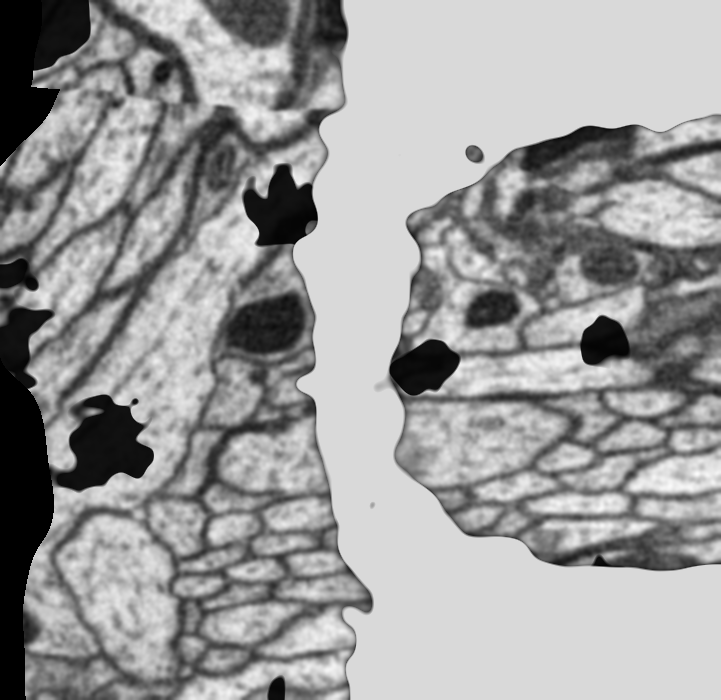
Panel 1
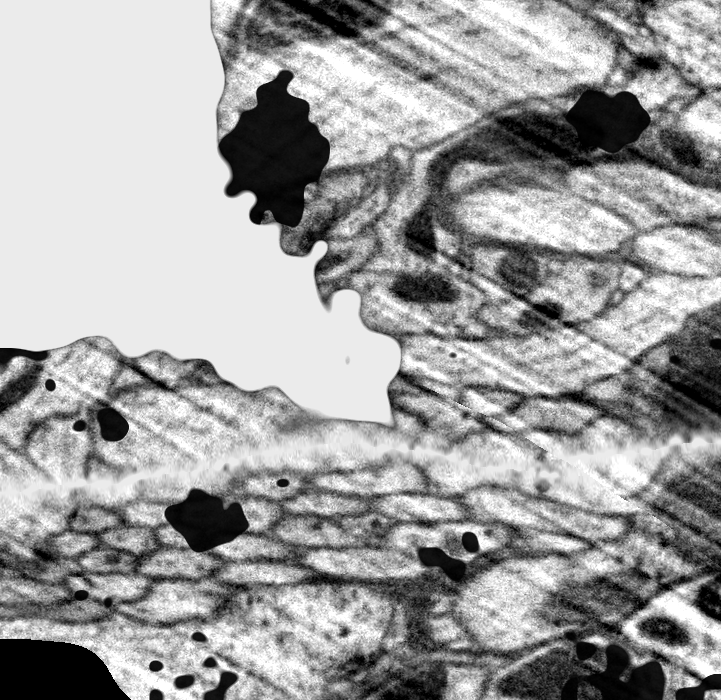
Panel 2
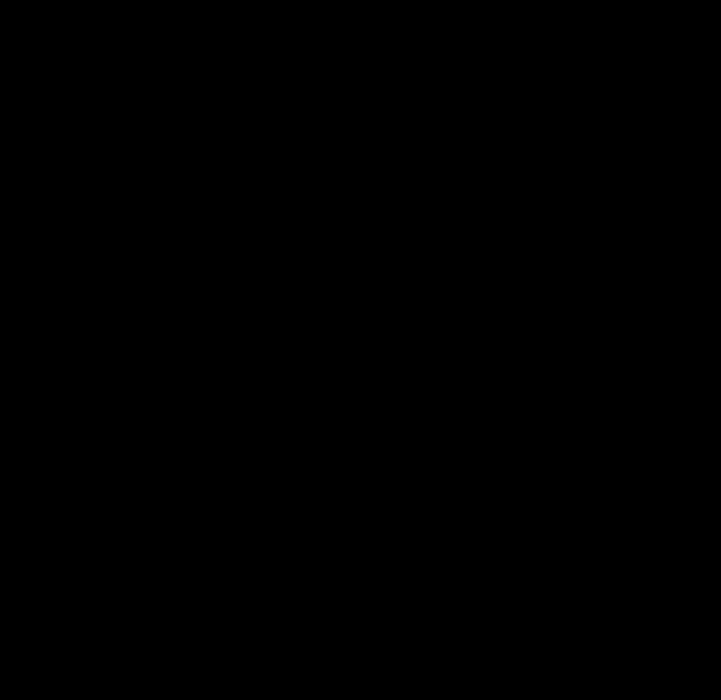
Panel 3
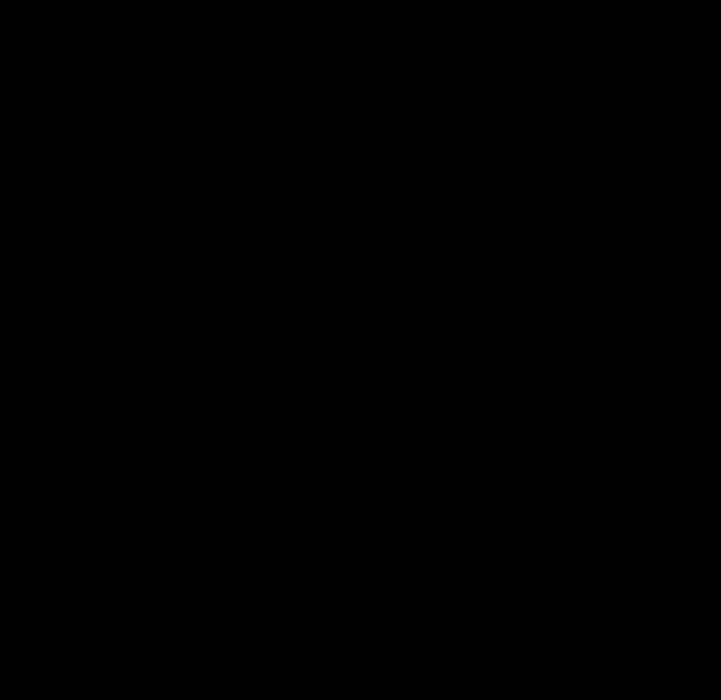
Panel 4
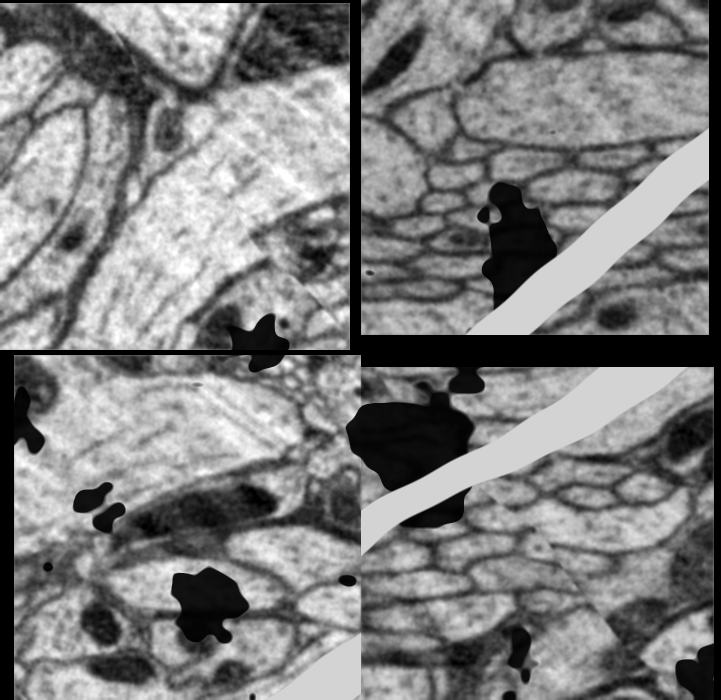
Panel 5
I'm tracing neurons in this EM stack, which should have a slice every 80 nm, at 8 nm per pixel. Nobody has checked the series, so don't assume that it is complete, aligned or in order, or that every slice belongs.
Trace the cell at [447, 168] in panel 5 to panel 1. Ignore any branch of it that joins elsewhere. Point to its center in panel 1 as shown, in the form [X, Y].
[228, 529]

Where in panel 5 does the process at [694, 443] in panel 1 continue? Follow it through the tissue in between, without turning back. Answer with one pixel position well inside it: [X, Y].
[583, 496]

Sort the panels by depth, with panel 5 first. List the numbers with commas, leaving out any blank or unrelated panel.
5, 2, 1

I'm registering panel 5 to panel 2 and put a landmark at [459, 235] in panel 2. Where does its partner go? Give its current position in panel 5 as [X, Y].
[135, 611]

